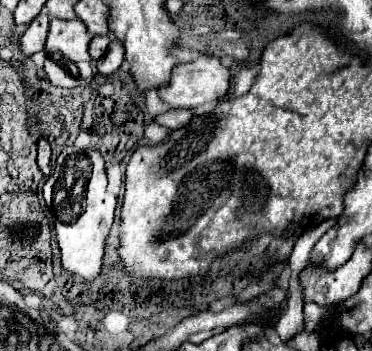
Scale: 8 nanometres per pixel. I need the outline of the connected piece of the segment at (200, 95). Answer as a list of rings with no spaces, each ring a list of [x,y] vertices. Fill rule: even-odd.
[[[202,53],[198,59],[190,61],[190,63],[178,63],[172,69],[172,77],[168,81],[168,85],[160,85],[160,99],[164,103],[168,103],[172,109],[166,113],[160,113],[154,117],[154,123],[166,127],[166,129],[178,129],[182,125],[186,125],[192,117],[192,113],[188,111],[188,107],[198,107],[204,103],[210,103],[214,99],[222,99],[226,95],[230,87],[230,71],[220,63],[220,59],[216,55],[208,55]],[[178,107],[178,109],[176,109]]]

